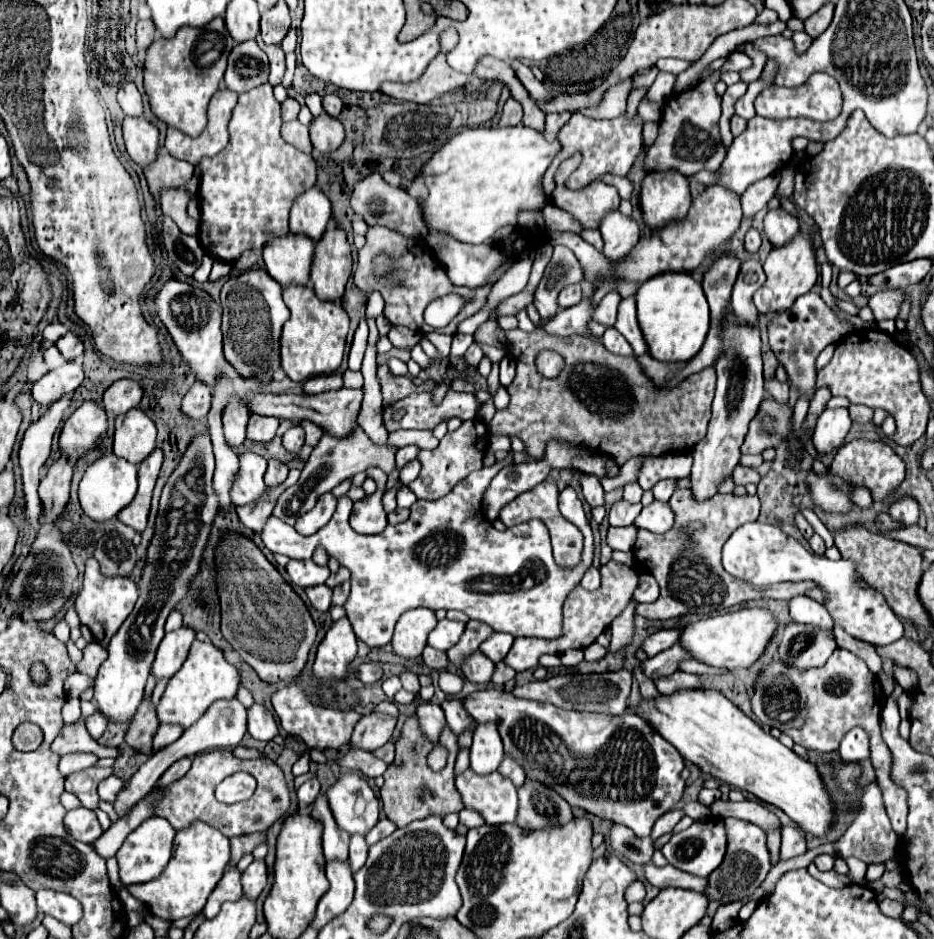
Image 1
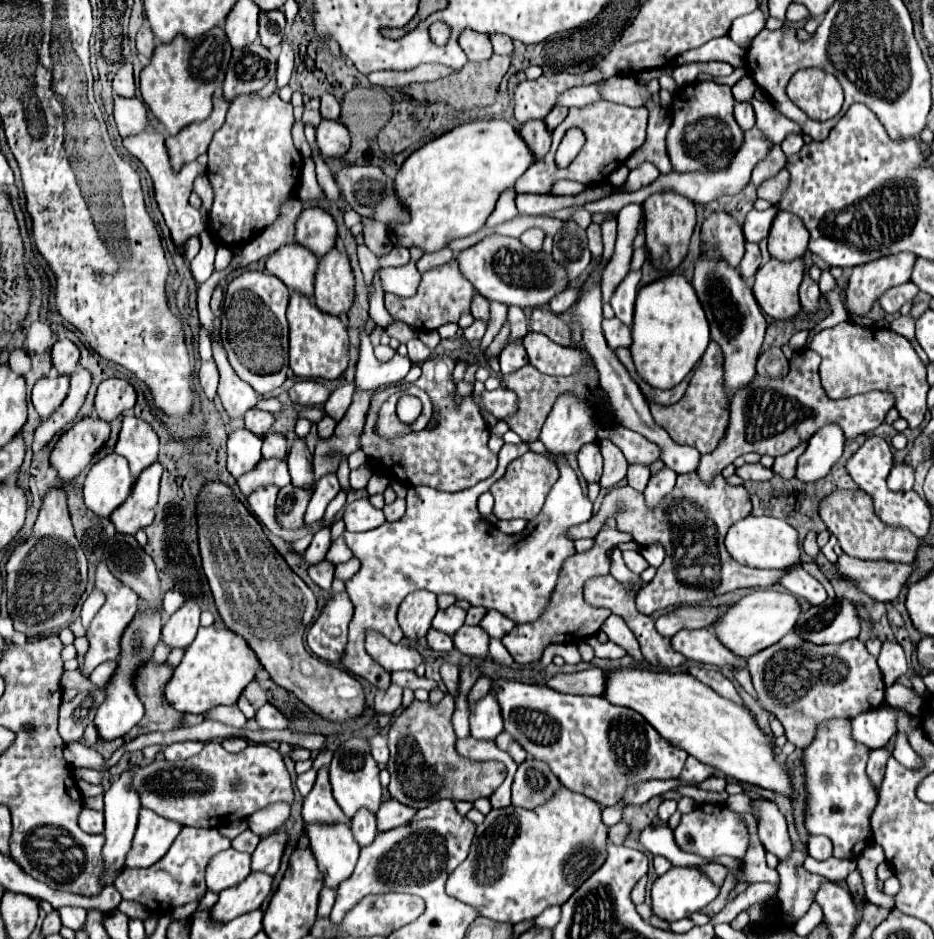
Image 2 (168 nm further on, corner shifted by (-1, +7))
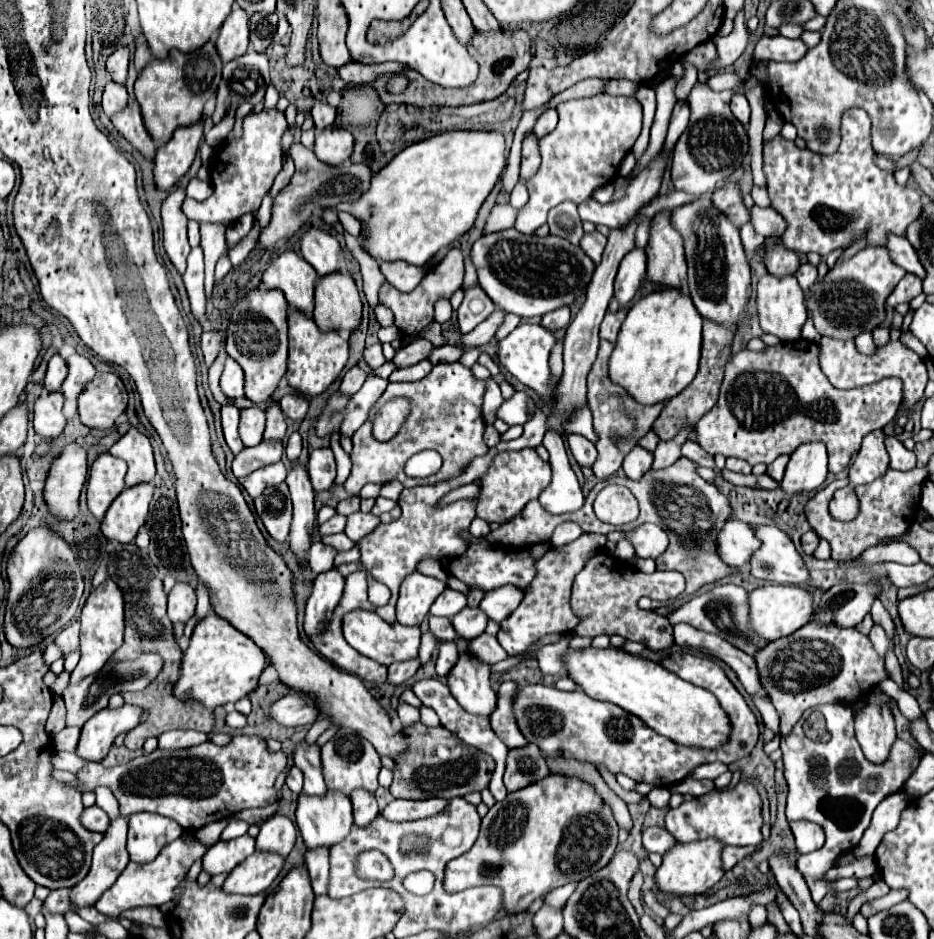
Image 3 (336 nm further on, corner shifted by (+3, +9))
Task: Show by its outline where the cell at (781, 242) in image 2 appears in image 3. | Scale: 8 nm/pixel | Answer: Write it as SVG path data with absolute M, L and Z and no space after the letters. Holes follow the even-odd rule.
M774 242L774 244L766 246L764 264L766 264L770 274L788 276L788 274L794 274L798 270L800 260L798 260L798 254L794 250L786 248L782 242Z

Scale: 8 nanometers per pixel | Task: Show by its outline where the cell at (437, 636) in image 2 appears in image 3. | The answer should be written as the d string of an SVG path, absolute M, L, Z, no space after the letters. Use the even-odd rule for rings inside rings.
M430 616L430 632L436 636L436 640L440 642L452 642L456 640L456 632L454 632L454 626L448 618L436 618L436 616Z

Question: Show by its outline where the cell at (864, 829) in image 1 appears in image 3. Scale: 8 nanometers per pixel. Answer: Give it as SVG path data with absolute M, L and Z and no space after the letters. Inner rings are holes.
M866 704L864 710L856 716L856 738L870 762L886 762L890 748L896 742L894 716L888 714L888 710L882 706Z

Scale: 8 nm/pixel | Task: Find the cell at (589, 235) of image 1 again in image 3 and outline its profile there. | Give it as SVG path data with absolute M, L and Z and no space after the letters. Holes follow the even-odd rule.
M598 230L588 232L588 234L584 234L580 246L582 246L582 250L586 252L586 256L588 256L594 264L600 264L602 252L604 252L604 246L606 246L606 236L600 234Z

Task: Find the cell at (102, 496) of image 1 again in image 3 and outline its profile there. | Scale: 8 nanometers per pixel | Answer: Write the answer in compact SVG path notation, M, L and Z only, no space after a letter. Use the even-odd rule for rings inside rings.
M100 454L92 468L88 478L88 510L102 520L114 498L124 490L124 474L126 474L126 462L120 458L114 458L112 454Z

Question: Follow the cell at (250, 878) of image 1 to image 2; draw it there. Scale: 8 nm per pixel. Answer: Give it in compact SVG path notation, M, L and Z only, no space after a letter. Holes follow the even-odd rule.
M276 830L276 832L264 836L252 854L252 870L274 876L280 868L286 844L288 844L288 832Z

